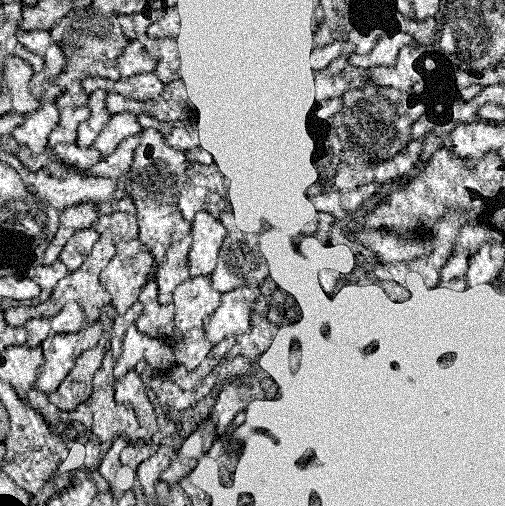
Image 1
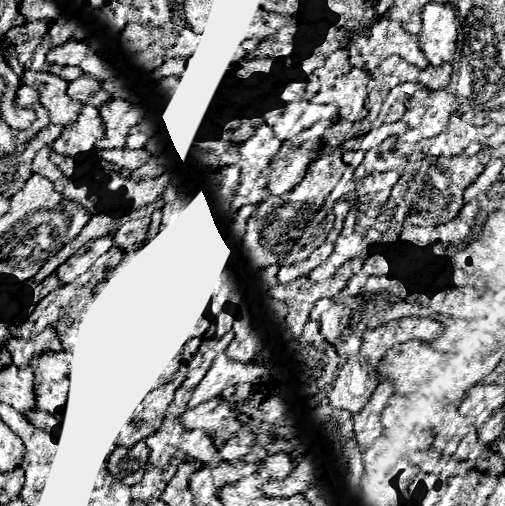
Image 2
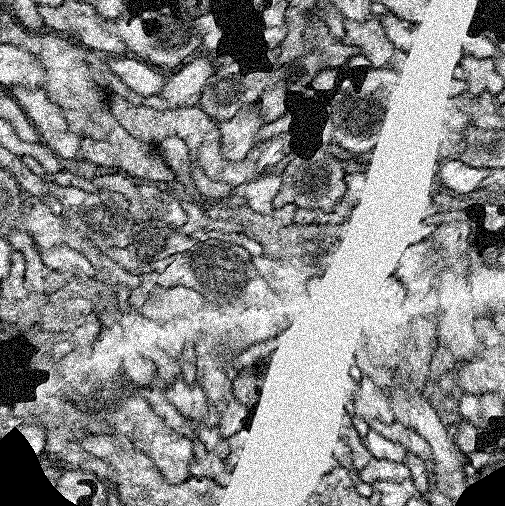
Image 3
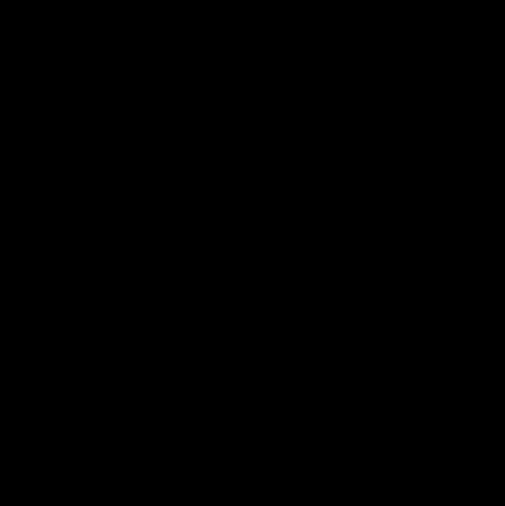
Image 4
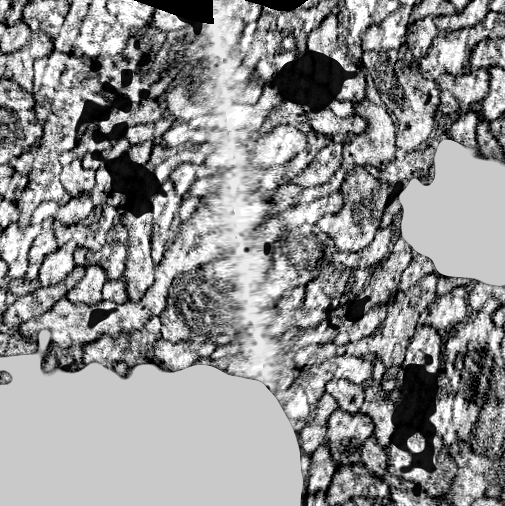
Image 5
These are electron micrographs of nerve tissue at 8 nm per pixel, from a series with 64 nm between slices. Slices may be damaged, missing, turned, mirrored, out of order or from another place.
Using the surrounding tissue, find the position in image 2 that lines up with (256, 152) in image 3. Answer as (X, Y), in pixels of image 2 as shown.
(380, 369)

